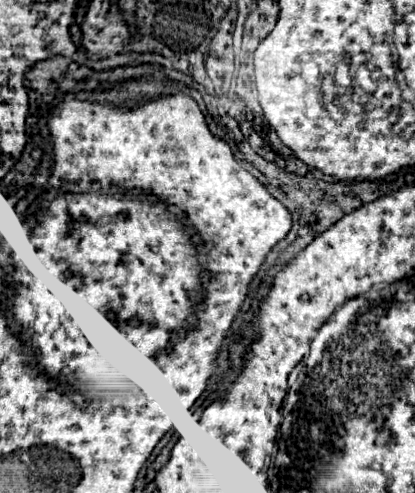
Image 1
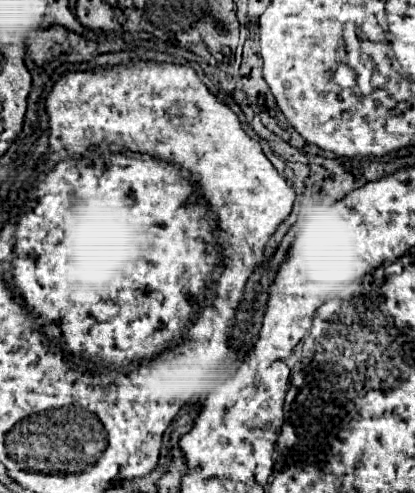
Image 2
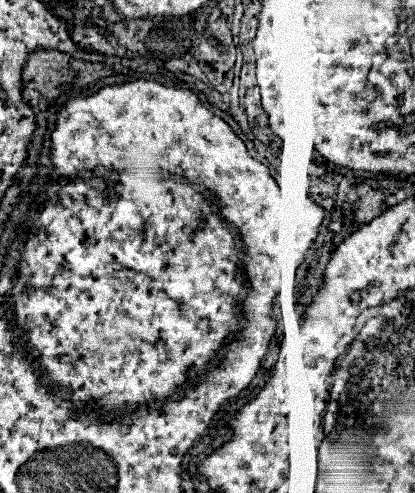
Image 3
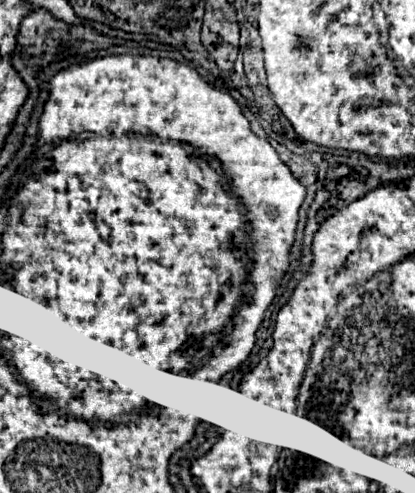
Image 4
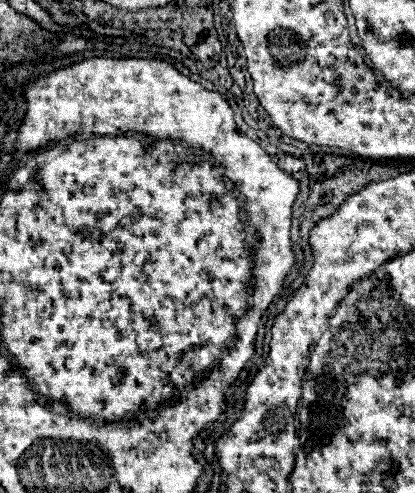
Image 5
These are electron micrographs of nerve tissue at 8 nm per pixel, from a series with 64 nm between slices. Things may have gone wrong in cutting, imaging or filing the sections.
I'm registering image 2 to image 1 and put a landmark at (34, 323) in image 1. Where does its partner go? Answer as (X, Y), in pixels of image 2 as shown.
(53, 292)

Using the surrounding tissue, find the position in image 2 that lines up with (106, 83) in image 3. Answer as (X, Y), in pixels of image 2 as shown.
(104, 52)

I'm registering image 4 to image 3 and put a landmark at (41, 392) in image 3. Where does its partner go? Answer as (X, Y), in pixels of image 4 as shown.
(27, 385)

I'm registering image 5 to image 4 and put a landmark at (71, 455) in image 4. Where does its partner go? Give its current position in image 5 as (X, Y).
(84, 448)

